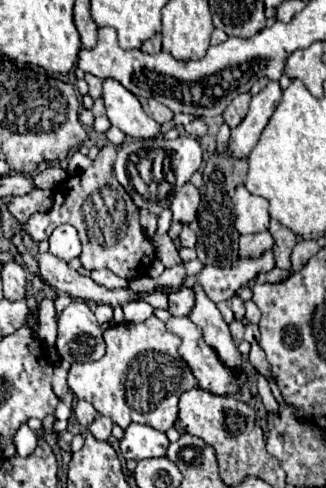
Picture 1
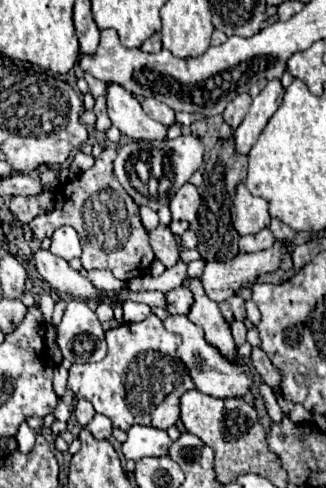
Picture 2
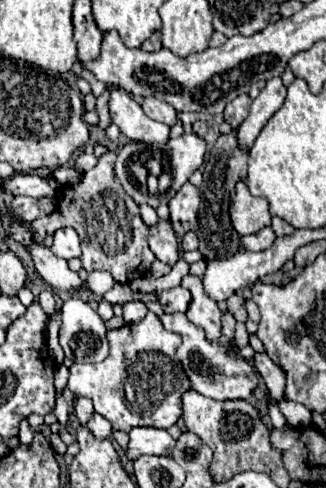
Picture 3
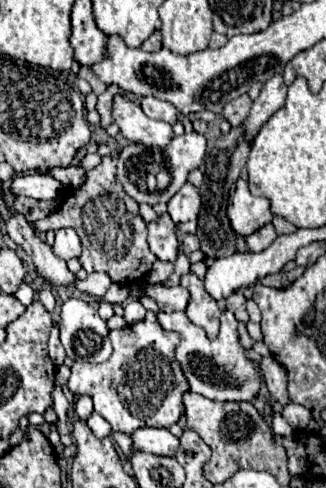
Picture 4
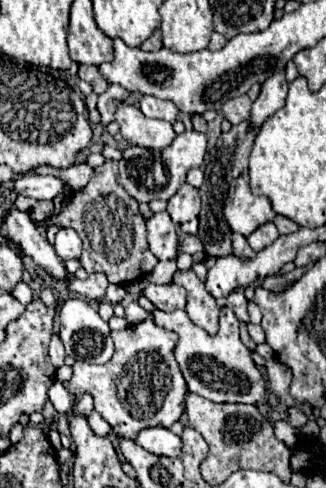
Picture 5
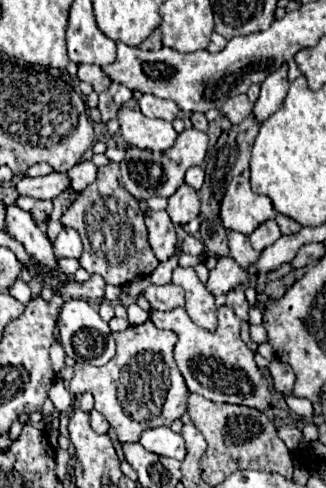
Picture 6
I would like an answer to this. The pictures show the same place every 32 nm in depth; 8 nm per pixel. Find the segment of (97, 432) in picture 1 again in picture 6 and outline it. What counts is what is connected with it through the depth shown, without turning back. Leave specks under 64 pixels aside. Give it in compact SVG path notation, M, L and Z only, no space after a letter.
M98 410L90 412L90 424L92 424L92 430L100 432L100 434L106 434L110 430L110 424L106 422L106 418Z

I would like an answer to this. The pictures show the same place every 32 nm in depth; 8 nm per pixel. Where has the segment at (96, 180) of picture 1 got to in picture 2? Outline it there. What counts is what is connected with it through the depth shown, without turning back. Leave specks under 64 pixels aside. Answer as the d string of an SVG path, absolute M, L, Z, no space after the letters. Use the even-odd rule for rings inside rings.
M106 146L90 170L82 172L78 178L68 180L56 188L54 210L30 220L28 228L34 238L42 240L64 224L72 226L78 232L82 242L80 260L84 270L104 268L104 270L110 270L116 278L128 282L132 278L144 276L150 264L154 262L154 256L148 242L148 232L144 230L140 222L138 206L120 188L112 172L114 158L116 158L116 146ZM118 232L120 232L120 240L118 240Z

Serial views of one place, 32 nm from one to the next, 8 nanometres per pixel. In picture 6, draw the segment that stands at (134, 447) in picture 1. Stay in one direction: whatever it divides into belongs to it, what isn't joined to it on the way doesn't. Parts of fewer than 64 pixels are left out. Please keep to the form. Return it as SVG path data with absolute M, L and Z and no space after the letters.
M150 428L148 432L142 432L138 442L158 456L170 456L176 460L184 460L186 456L184 438L170 428Z

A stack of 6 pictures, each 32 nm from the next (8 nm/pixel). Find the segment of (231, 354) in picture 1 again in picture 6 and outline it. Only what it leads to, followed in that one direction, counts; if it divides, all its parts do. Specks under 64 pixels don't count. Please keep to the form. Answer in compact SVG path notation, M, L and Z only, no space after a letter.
M176 268L172 274L172 282L186 290L186 312L192 318L192 322L198 324L200 328L214 332L218 308L214 304L214 296L198 280L196 272L188 268Z

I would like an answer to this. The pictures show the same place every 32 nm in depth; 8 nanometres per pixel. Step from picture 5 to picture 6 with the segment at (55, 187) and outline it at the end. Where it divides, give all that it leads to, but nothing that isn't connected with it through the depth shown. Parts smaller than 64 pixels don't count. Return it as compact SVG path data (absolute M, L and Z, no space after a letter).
M60 172L38 176L38 178L24 176L16 184L16 190L20 196L32 196L36 200L52 200L66 188L70 188L70 180L66 174L60 174Z

